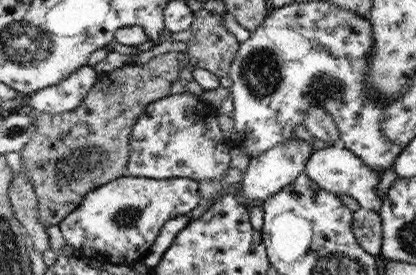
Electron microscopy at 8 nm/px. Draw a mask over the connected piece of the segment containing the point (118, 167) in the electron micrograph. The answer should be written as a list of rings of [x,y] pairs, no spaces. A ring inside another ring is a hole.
[[[163,53],[153,57],[144,65],[130,63],[120,69],[102,73],[86,99],[75,109],[65,114],[42,114],[28,112],[35,117],[33,138],[20,149],[22,167],[27,180],[33,183],[37,196],[39,222],[47,229],[50,225],[58,225],[82,205],[86,194],[97,187],[123,177],[127,169],[129,157],[129,133],[131,127],[138,123],[139,115],[143,115],[148,107],[167,98],[171,84],[180,81],[181,69],[189,67],[187,53]]]

